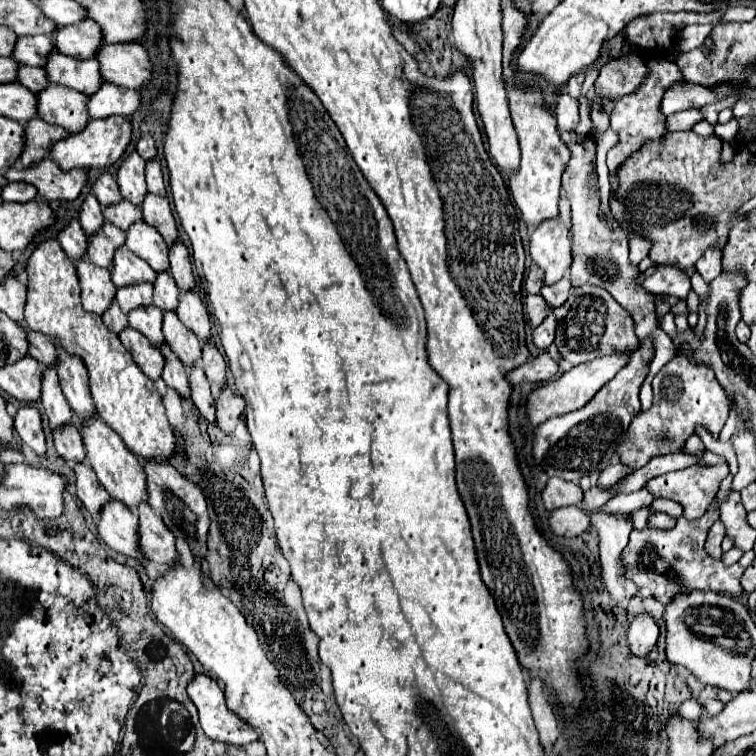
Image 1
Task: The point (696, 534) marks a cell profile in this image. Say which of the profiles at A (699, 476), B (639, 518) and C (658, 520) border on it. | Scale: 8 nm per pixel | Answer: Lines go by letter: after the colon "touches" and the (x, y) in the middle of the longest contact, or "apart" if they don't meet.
A: touches (700, 516)
B: touches (640, 529)
C: touches (664, 528)

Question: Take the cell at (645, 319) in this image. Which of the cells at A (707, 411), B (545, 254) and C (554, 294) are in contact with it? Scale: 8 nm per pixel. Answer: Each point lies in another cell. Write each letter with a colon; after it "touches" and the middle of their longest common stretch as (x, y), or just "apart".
A: touches (652, 384)
B: touches (571, 249)
C: touches (569, 280)

